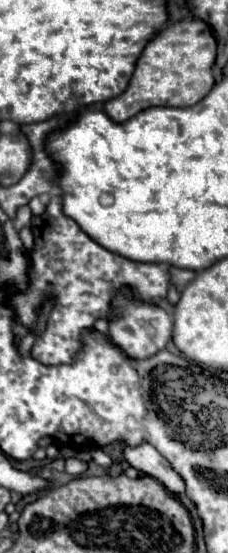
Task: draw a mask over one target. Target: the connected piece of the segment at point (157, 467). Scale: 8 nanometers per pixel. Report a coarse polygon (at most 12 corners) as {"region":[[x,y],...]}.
{"region":[[153,445],[125,447],[137,471],[159,479],[171,495],[185,493],[181,475]]}

